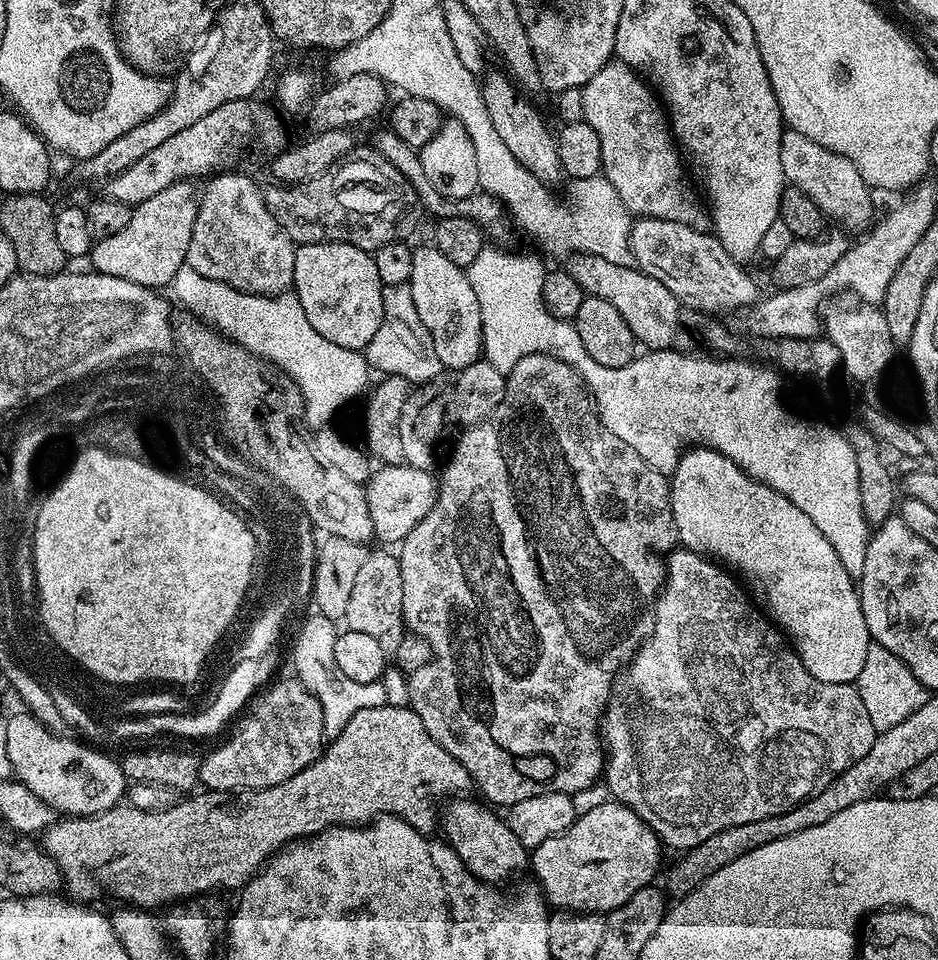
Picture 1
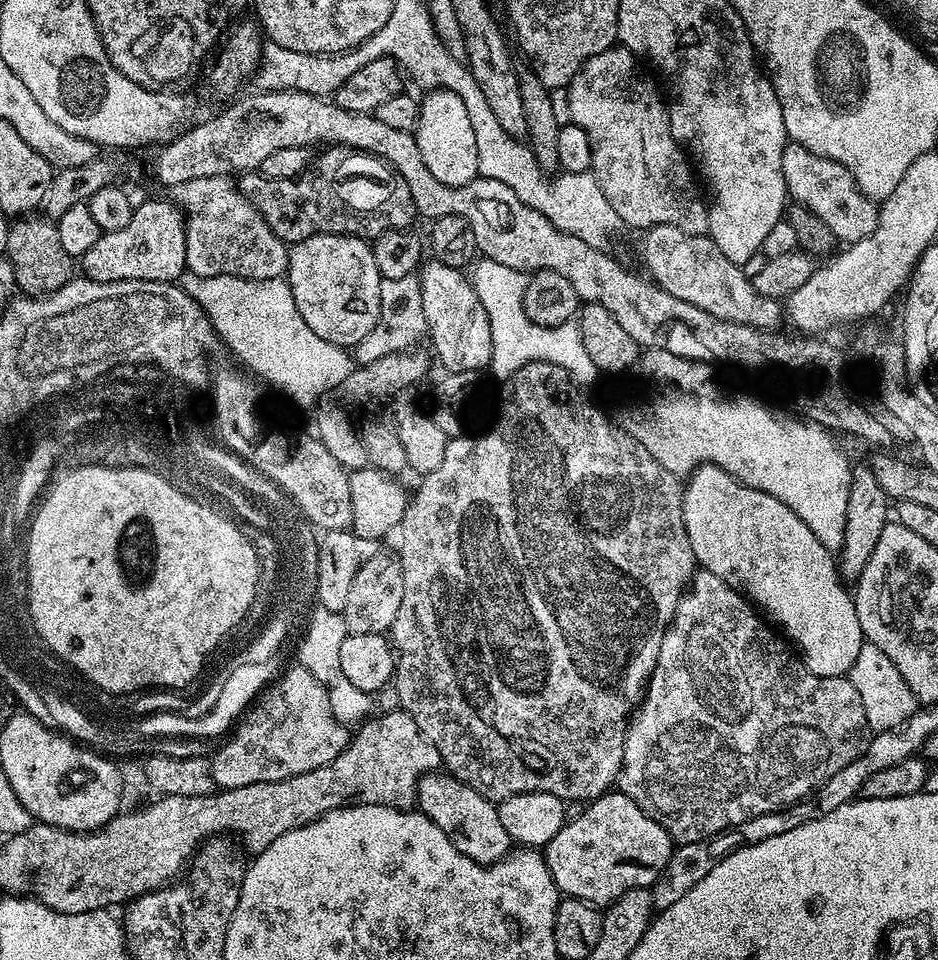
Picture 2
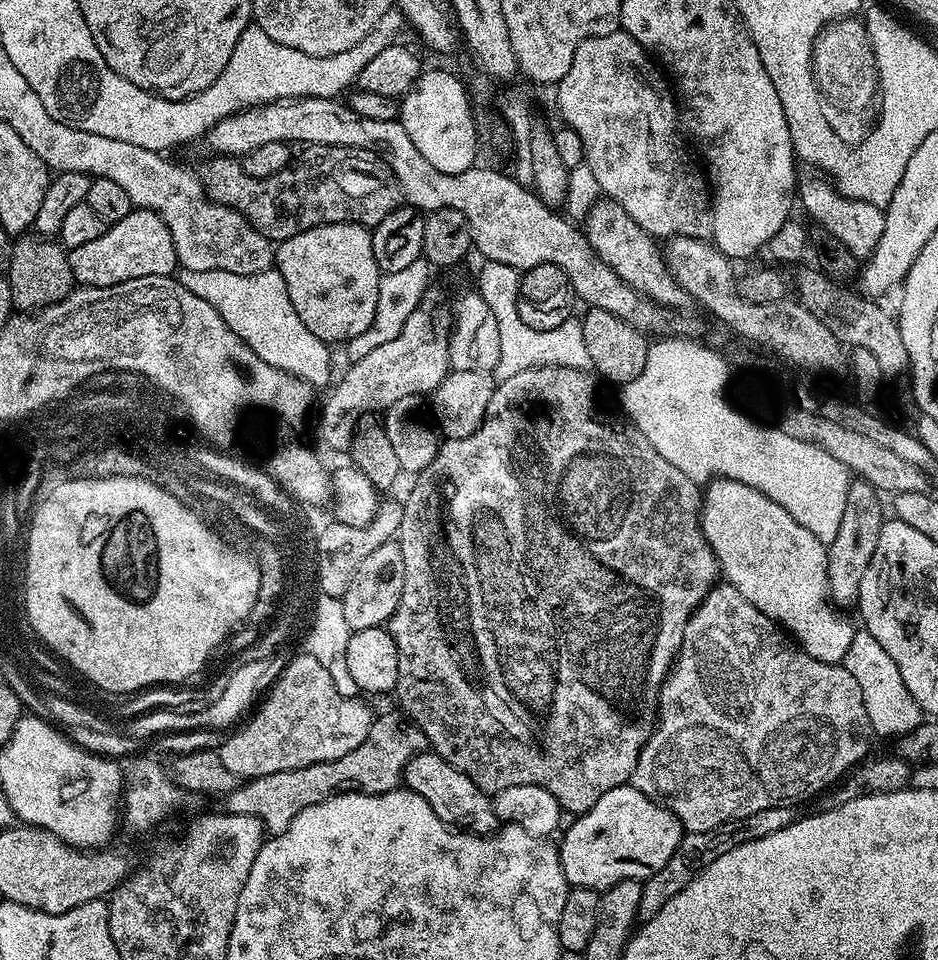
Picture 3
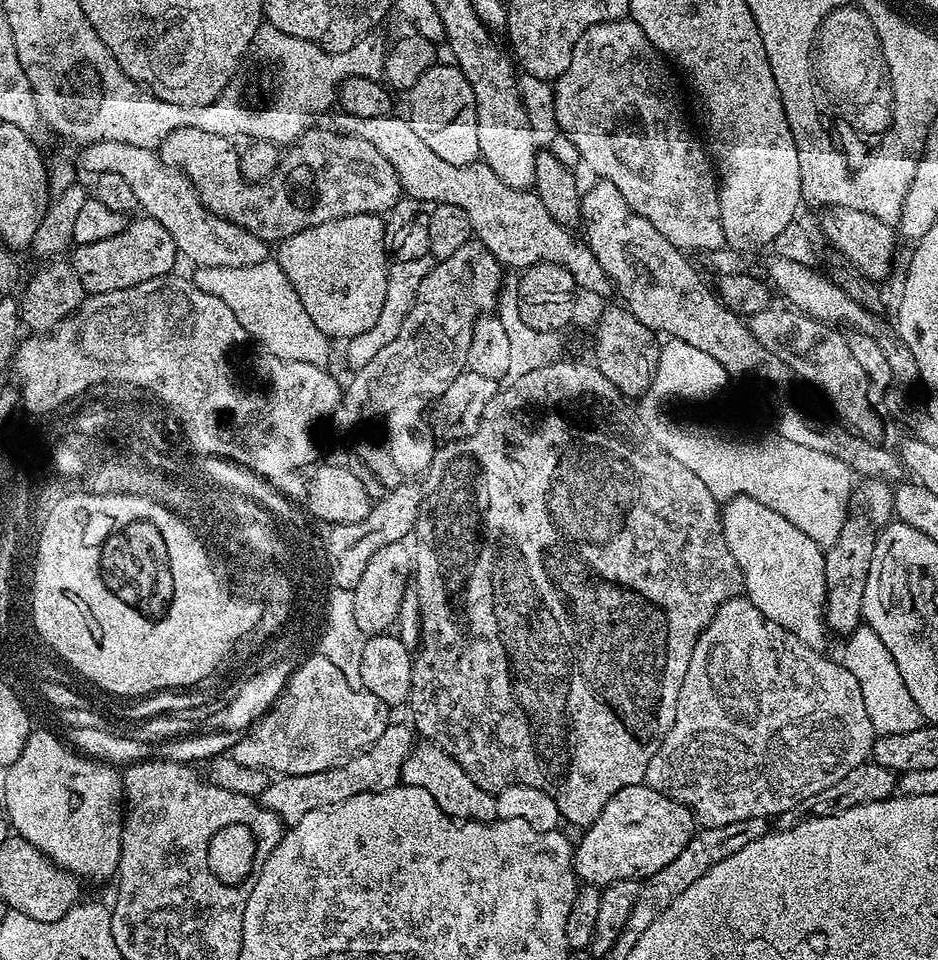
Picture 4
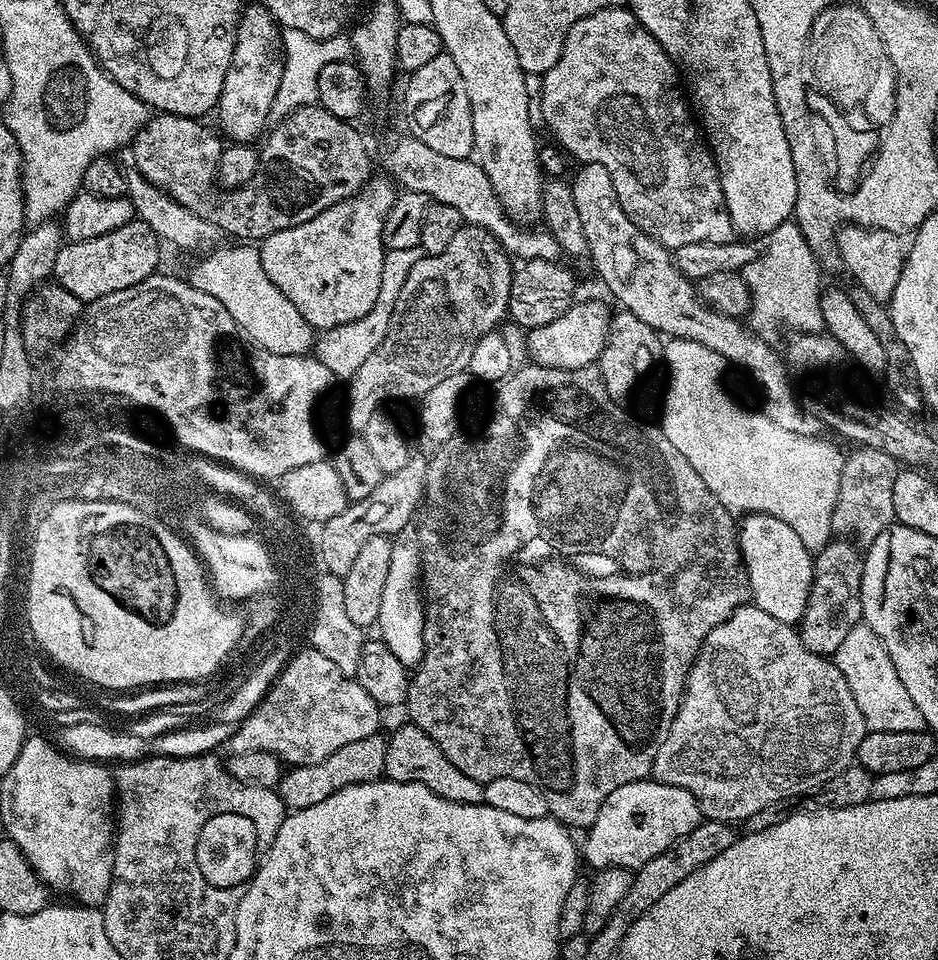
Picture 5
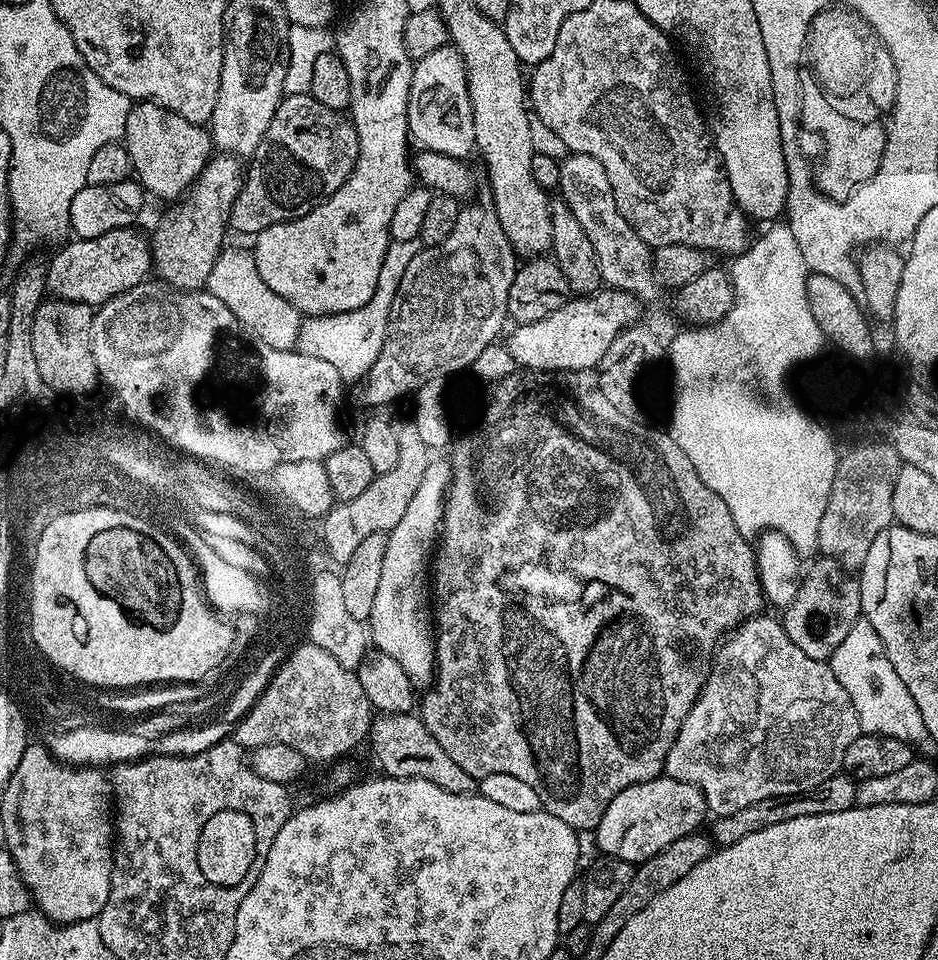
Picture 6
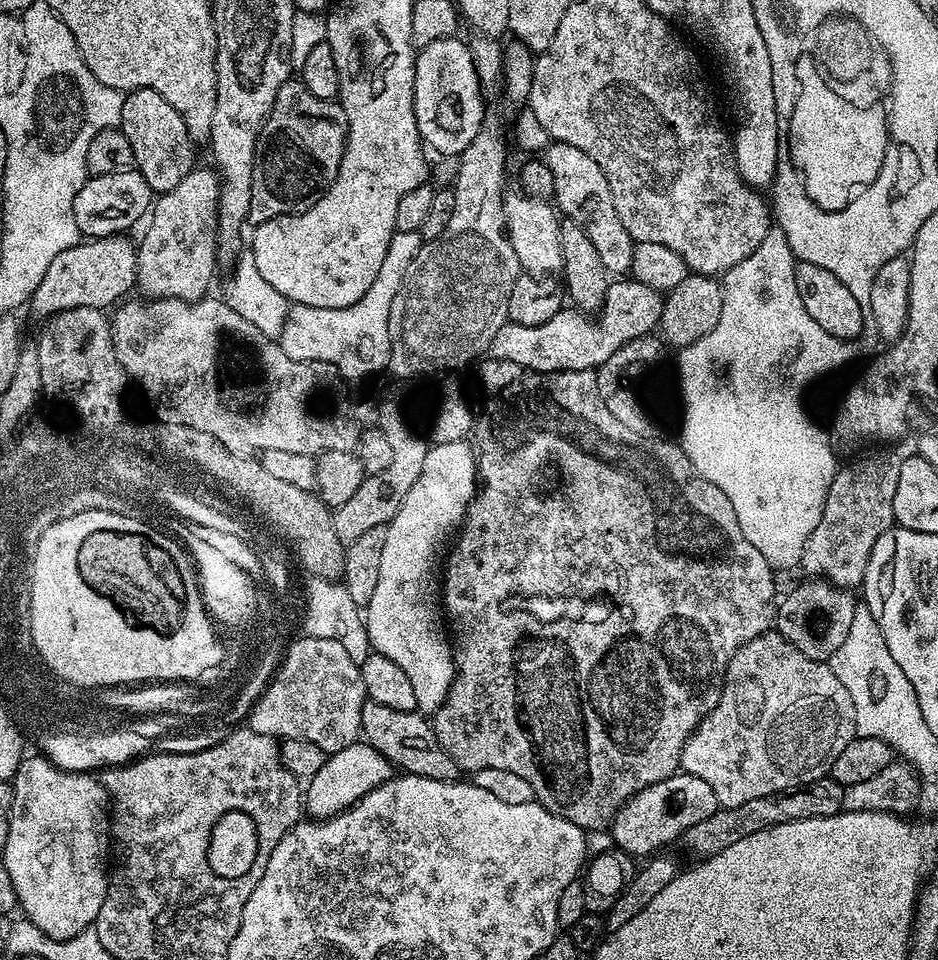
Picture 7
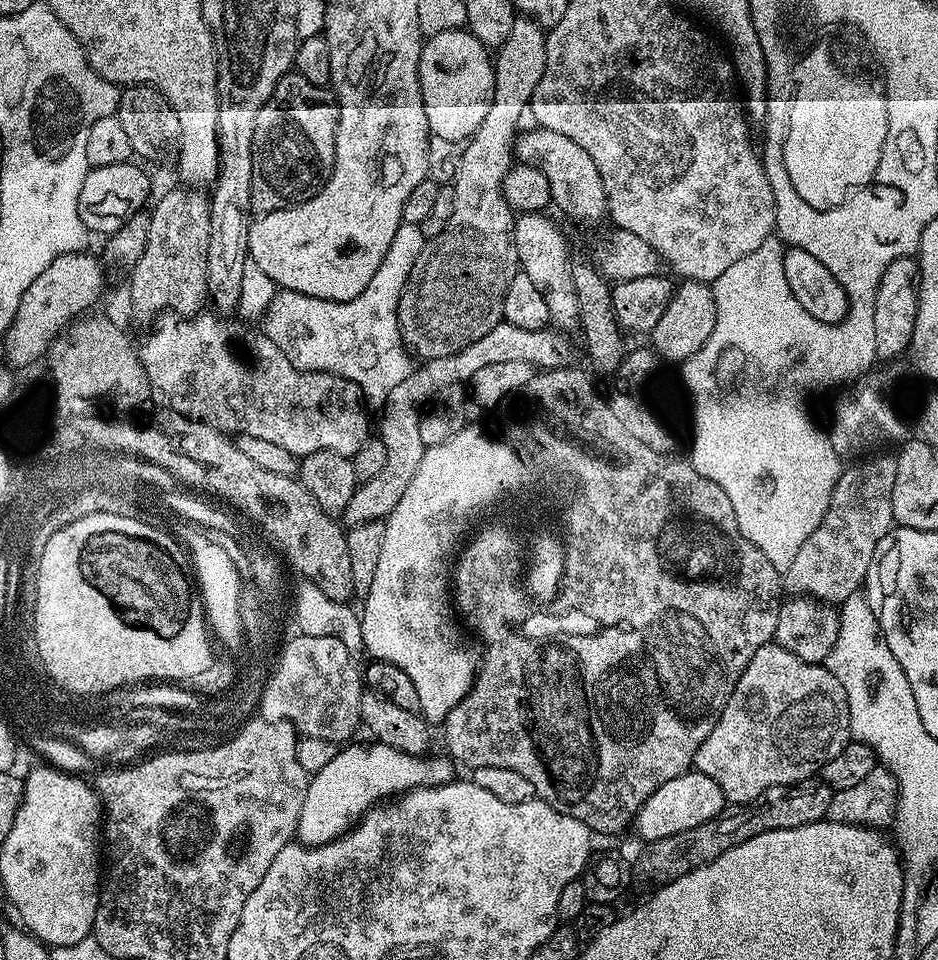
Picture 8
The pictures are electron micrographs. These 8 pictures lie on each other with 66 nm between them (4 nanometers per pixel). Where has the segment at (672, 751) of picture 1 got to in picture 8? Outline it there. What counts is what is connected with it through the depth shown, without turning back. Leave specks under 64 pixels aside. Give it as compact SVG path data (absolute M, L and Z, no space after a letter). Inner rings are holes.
M773 642L762 645L758 650L758 654L754 654L754 658L750 658L746 670L742 670L742 674L738 678L726 706L716 717L714 730L710 730L710 734L706 734L706 742L702 742L702 746L698 746L694 768L695 771L706 774L706 778L714 778L718 782L718 786L722 786L722 794L729 805L749 804L751 800L758 798L758 794L762 794L774 786L797 784L799 780L813 779L830 761L842 754L842 750L851 740L852 731L850 730L850 714L848 713L848 695L846 690L842 690L842 682L838 682L838 678L834 678L834 674L830 674L830 670L824 664L802 662L802 658L790 654L790 650L786 650L781 644Z

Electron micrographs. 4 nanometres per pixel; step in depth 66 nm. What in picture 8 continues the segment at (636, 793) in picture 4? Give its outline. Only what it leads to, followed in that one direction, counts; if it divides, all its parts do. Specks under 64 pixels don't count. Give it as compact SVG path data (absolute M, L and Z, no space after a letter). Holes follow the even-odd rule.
M689 770L678 778L670 778L670 782L662 782L662 786L650 794L648 801L638 810L634 829L644 842L670 838L670 834L682 834L682 830L691 830L694 826L702 826L702 822L710 822L725 807L722 786L718 786L714 778L706 778L706 774Z

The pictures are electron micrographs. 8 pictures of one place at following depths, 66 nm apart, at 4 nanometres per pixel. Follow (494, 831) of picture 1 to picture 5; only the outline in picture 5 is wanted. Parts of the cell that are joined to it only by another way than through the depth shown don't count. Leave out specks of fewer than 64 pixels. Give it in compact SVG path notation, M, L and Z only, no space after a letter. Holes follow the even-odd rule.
M404 722L404 725L397 730L393 736L387 737L386 762L384 763L384 776L398 782L418 782L434 794L446 798L450 802L459 804L479 804L484 798L484 785L479 784L474 778L466 778L446 754L428 737L421 728L411 722Z

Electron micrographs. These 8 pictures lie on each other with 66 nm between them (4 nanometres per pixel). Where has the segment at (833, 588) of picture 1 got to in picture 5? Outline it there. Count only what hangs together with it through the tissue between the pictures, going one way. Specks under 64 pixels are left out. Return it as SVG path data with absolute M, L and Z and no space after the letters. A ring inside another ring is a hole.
M761 512L743 517L738 524L740 559L748 575L751 603L766 610L766 614L778 618L778 622L795 625L806 610L806 602L812 585L813 553L802 546L802 538L786 522Z

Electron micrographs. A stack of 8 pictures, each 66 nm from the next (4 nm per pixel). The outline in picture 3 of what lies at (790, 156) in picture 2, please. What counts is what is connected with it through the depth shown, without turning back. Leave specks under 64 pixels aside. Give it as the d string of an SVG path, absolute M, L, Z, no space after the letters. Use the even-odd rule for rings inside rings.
M812 174L799 181L798 204L808 211L812 224L824 228L838 241L845 244L857 258L867 258L875 250L882 235L885 209L879 204L846 198L831 180L820 174Z

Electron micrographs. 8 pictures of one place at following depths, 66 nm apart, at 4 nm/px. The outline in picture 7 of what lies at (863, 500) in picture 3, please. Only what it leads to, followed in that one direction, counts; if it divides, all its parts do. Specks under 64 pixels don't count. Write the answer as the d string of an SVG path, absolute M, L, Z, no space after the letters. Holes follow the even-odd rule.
M819 578L801 579L801 584L779 601L774 621L775 631L779 632L794 650L802 650L806 658L825 662L831 661L832 655L846 642L850 634L850 622L854 622L854 610L858 607L853 593L847 588L840 588L828 580Z

